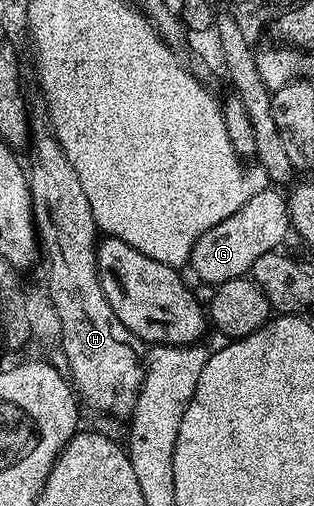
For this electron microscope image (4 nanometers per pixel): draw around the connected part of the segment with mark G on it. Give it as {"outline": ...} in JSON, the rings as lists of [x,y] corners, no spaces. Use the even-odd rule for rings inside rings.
{"outline":[[[273,190],[255,193],[255,197],[251,197],[243,209],[239,209],[239,213],[231,213],[231,217],[219,221],[210,231],[204,231],[197,238],[191,256],[191,268],[200,282],[216,285],[248,276],[263,253],[278,250],[281,242],[291,235],[286,196]]]}

